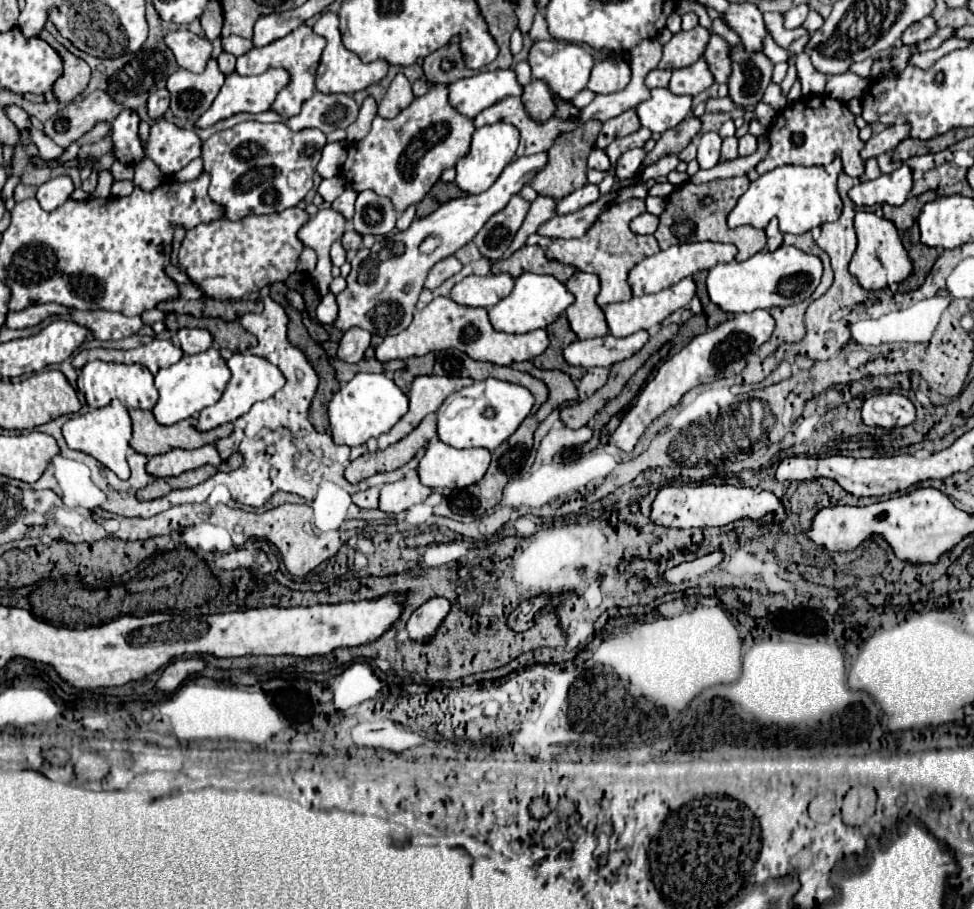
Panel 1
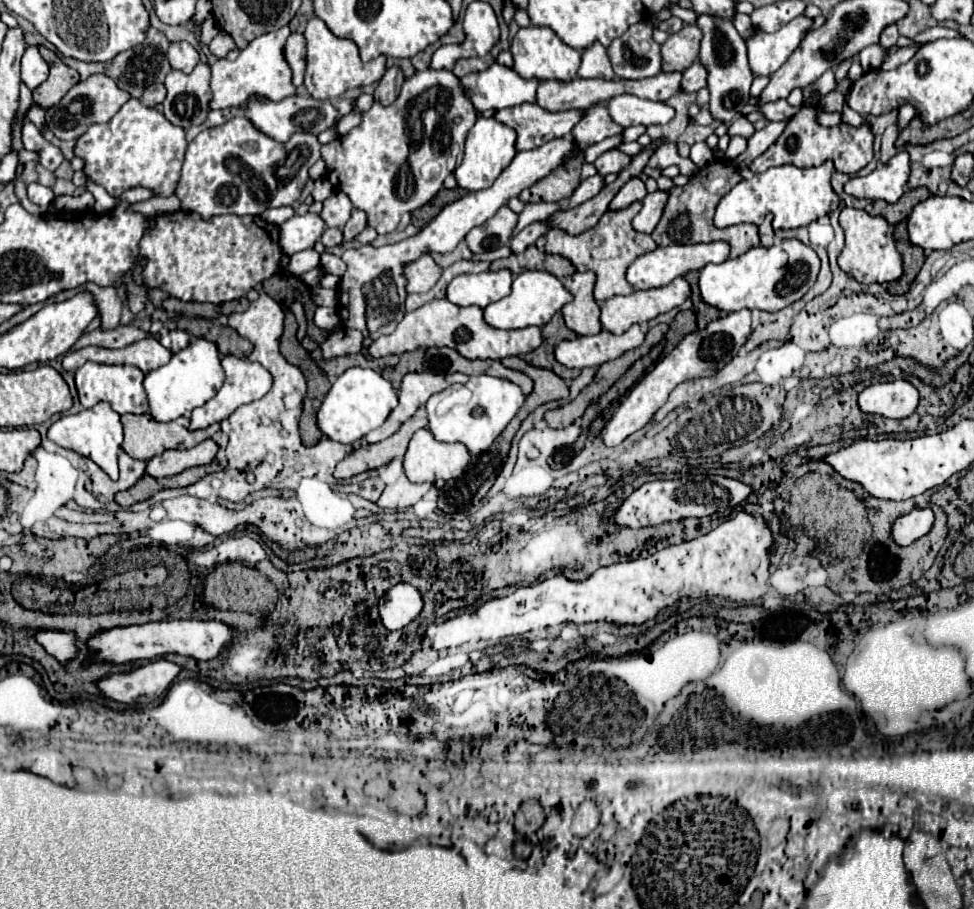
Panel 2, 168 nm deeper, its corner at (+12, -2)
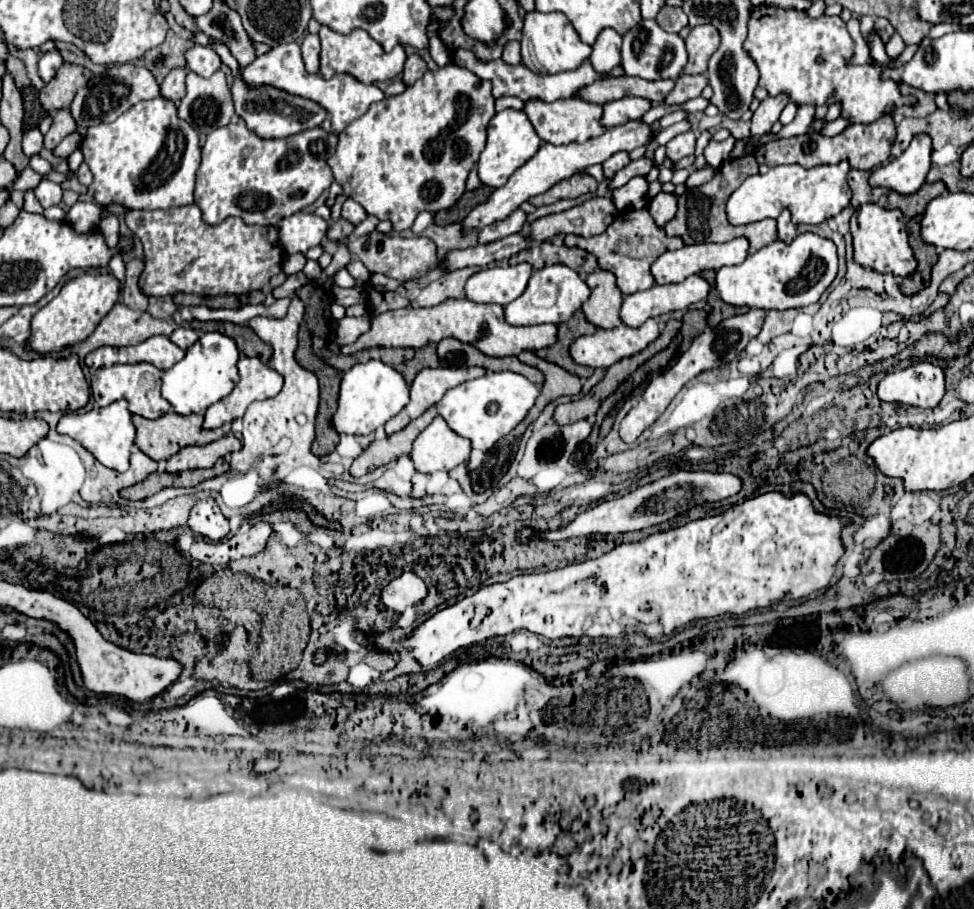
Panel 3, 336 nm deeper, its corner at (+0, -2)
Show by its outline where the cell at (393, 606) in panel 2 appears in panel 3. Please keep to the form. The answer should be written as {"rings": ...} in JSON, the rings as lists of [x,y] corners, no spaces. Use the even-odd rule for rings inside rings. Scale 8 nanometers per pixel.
{"rings":[[[403,573],[393,579],[381,593],[381,601],[395,613],[403,613],[405,609],[421,603],[427,597],[427,585],[415,573]]]}

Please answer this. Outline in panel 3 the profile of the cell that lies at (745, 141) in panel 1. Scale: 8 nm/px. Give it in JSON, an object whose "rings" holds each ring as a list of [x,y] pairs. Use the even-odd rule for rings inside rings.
{"rings":[[[779,93],[777,97],[767,97],[765,101],[761,101],[759,109],[753,113],[751,119],[751,135],[749,135],[749,143],[745,145],[745,153],[753,153],[757,149],[759,137],[771,131],[773,123],[779,121],[779,115],[787,103],[789,103],[787,93]]]}

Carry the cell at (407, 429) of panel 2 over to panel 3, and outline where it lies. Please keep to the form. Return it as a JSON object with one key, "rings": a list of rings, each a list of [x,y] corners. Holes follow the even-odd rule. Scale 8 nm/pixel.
{"rings":[[[429,407],[421,417],[413,419],[403,431],[393,433],[381,441],[373,441],[351,465],[349,473],[353,477],[361,477],[381,465],[387,465],[395,459],[399,459],[401,455],[409,455],[413,449],[413,441],[417,439],[417,435],[437,417],[437,409]]]}

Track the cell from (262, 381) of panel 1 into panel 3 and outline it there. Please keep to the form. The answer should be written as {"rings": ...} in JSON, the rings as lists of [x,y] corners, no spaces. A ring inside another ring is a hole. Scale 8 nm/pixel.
{"rings":[[[241,355],[237,369],[241,375],[239,383],[235,385],[231,395],[213,403],[207,409],[205,421],[203,421],[205,429],[217,429],[223,423],[231,423],[235,419],[241,419],[245,409],[253,401],[275,397],[283,387],[283,377],[275,369],[271,369],[269,365],[261,363],[255,357]]]}

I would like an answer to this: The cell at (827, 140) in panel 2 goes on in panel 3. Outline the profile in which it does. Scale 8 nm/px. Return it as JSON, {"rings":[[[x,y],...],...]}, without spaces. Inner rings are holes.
{"rings":[[[881,115],[869,125],[859,125],[853,123],[847,127],[843,133],[835,137],[825,137],[821,133],[807,133],[791,139],[779,139],[771,141],[765,145],[765,165],[789,165],[789,163],[799,163],[801,167],[817,167],[817,165],[827,165],[827,163],[839,163],[843,159],[849,161],[851,169],[861,169],[869,171],[881,163],[885,163],[891,155],[891,139],[895,139],[895,123],[891,115]]]}

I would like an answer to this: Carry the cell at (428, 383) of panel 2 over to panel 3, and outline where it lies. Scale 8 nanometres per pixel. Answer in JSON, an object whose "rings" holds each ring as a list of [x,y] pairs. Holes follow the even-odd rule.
{"rings":[[[437,367],[437,369],[419,371],[411,385],[411,401],[399,415],[395,415],[395,419],[389,419],[385,423],[385,433],[393,435],[405,429],[413,419],[423,415],[431,405],[439,403],[449,389],[483,375],[485,375],[483,367],[461,367],[461,369]]]}

